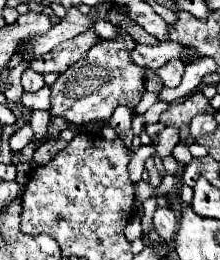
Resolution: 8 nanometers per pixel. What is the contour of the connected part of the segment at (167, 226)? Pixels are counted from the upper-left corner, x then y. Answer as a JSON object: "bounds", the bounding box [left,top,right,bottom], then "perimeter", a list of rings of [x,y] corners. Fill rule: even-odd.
{"bounds":[153,207,177,243],"perimeter":[[[163,207],[163,209],[157,209],[155,211],[153,225],[155,225],[157,233],[161,235],[161,239],[165,243],[171,243],[173,233],[175,233],[175,225],[177,225],[177,219],[175,219],[175,213],[169,207]]]}

